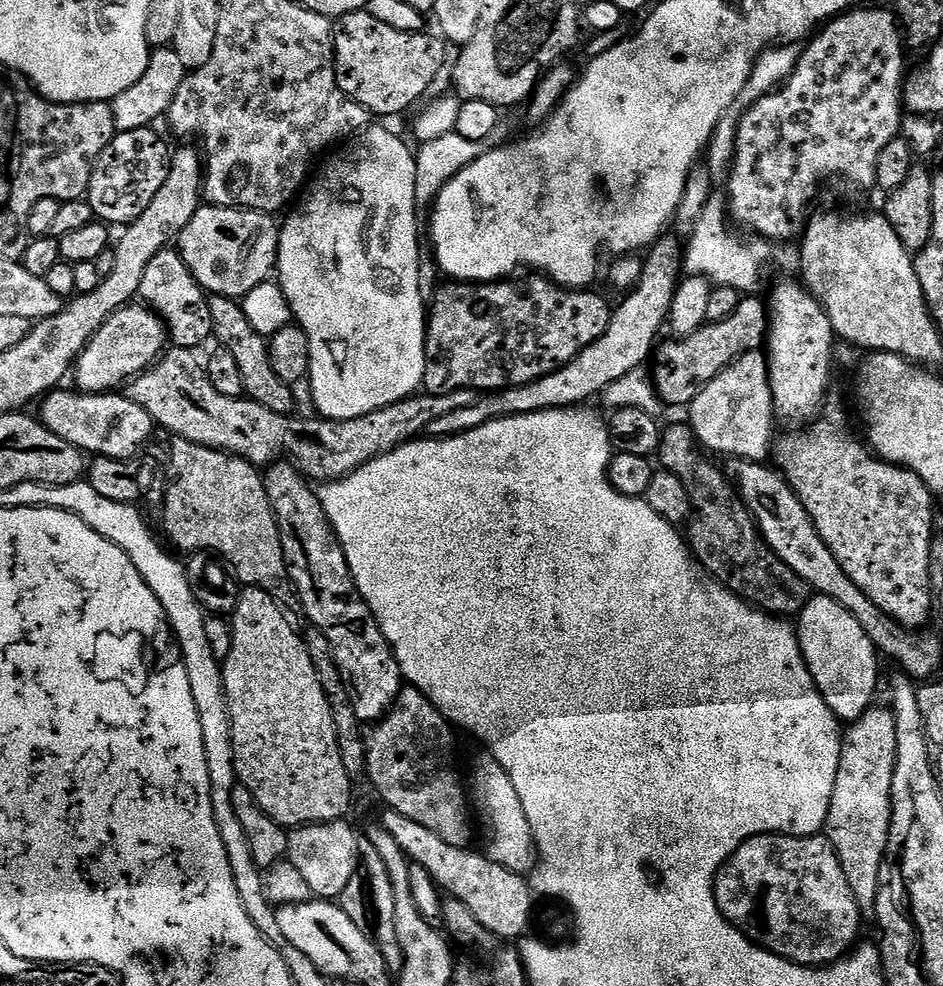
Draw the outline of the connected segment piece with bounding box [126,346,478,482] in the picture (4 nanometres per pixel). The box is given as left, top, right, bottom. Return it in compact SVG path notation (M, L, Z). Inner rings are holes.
M169 347L152 367L141 372L135 380L129 380L126 385L126 394L130 402L138 402L146 414L157 425L160 424L168 432L180 436L181 441L189 444L200 444L203 448L217 448L220 452L228 452L231 456L241 456L246 462L257 466L271 466L285 457L290 458L303 476L312 482L335 482L343 476L349 476L354 470L366 466L366 462L388 458L396 449L407 444L409 440L417 439L427 433L430 422L443 418L453 410L462 410L462 406L470 406L478 399L475 388L463 388L446 394L417 394L407 396L404 400L394 402L390 406L382 406L382 410L374 410L370 414L362 414L362 418L349 420L294 420L282 413L275 413L266 406L247 398L237 398L218 394L208 377L208 369L199 360L197 353L190 348Z

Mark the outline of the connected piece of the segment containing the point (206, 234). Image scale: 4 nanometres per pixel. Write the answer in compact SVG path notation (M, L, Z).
M202 206L186 222L186 230L178 237L180 257L190 266L190 274L203 286L205 292L213 297L231 296L243 298L254 286L265 283L268 275L276 272L276 255L280 245L280 224L267 212L254 212L251 208L217 208Z

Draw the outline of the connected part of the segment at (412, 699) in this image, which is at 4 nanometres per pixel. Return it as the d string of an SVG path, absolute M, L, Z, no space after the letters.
M411 686L401 687L398 698L392 703L392 708L387 714L385 714L383 720L379 721L376 725L373 725L370 732L365 733L365 740L367 742L367 770L365 772L367 783L372 783L374 787L380 791L378 793L379 799L384 799L383 802L387 807L394 809L398 814L402 814L406 818L414 818L414 822L420 823L422 826L426 826L426 830L434 830L434 834L438 834L438 838L442 838L442 842L450 842L450 846L462 846L463 848L469 847L473 842L472 840L472 820L468 817L468 804L470 808L470 800L466 795L465 781L458 780L456 776L456 768L452 765L452 746L456 742L456 736L454 733L454 726L447 718L443 716L438 709L434 706L434 702L430 702L430 698L426 693L420 692L418 689Z

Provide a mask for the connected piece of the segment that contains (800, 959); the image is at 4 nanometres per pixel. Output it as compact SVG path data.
M773 834L750 838L722 865L714 887L718 910L733 926L739 928L752 943L786 958L792 964L801 964L807 968L835 964L847 956L861 939L862 913L854 898L854 890L850 890L850 882L846 882L846 870L842 870L842 862L838 862L838 854L827 835Z

